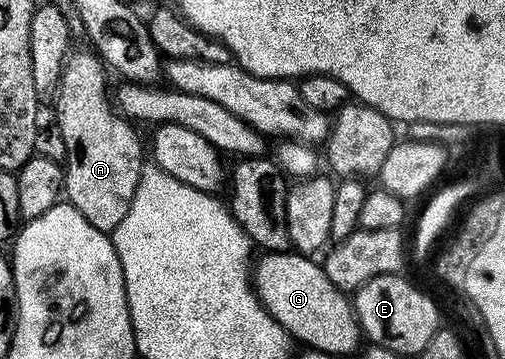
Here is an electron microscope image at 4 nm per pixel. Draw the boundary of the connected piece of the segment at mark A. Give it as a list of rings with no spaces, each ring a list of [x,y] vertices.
[[[72,50],[63,62],[63,75],[53,95],[53,123],[59,127],[65,141],[67,158],[63,186],[66,202],[75,207],[93,229],[114,233],[117,225],[125,221],[125,213],[129,213],[129,205],[133,205],[137,185],[143,176],[145,143],[135,132],[136,124],[120,115],[113,106],[103,60],[94,50],[86,50]]]

